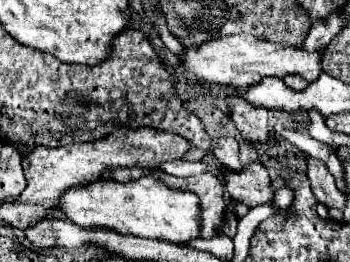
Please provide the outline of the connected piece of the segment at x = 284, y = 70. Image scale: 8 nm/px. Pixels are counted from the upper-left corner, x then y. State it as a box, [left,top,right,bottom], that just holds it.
[181,34,321,88]

